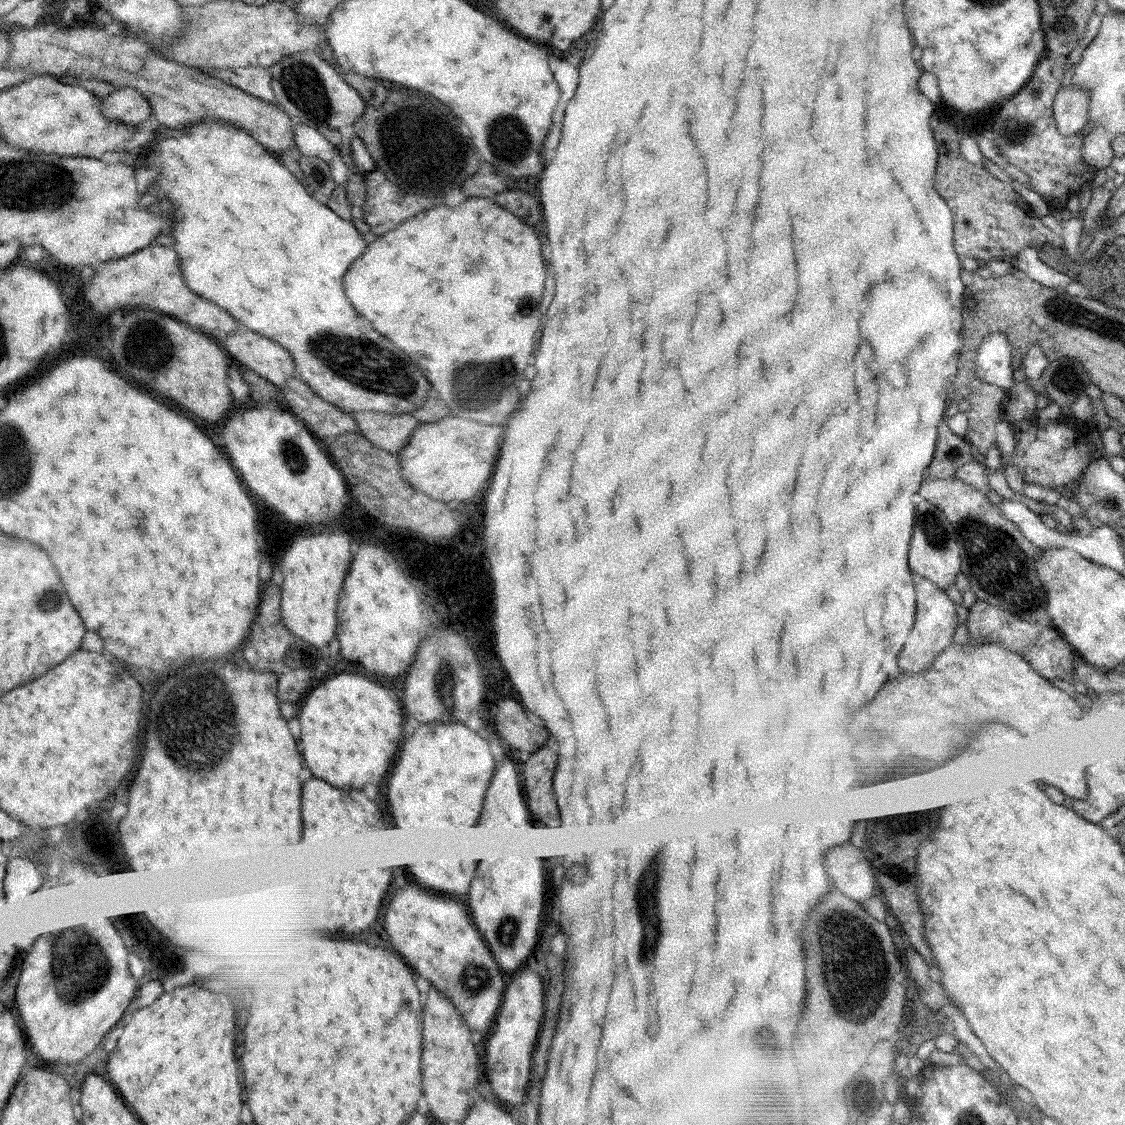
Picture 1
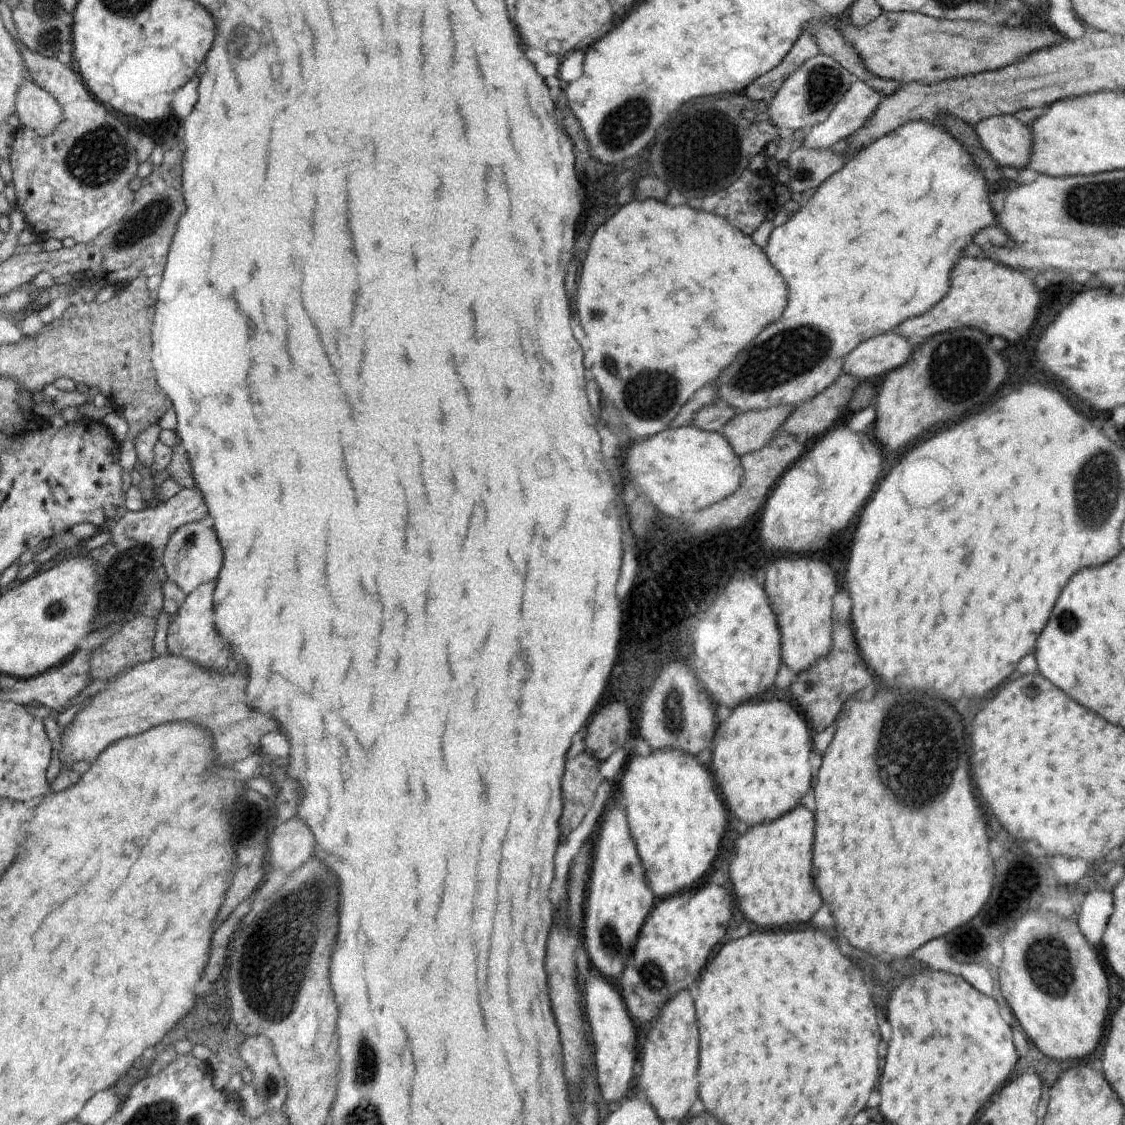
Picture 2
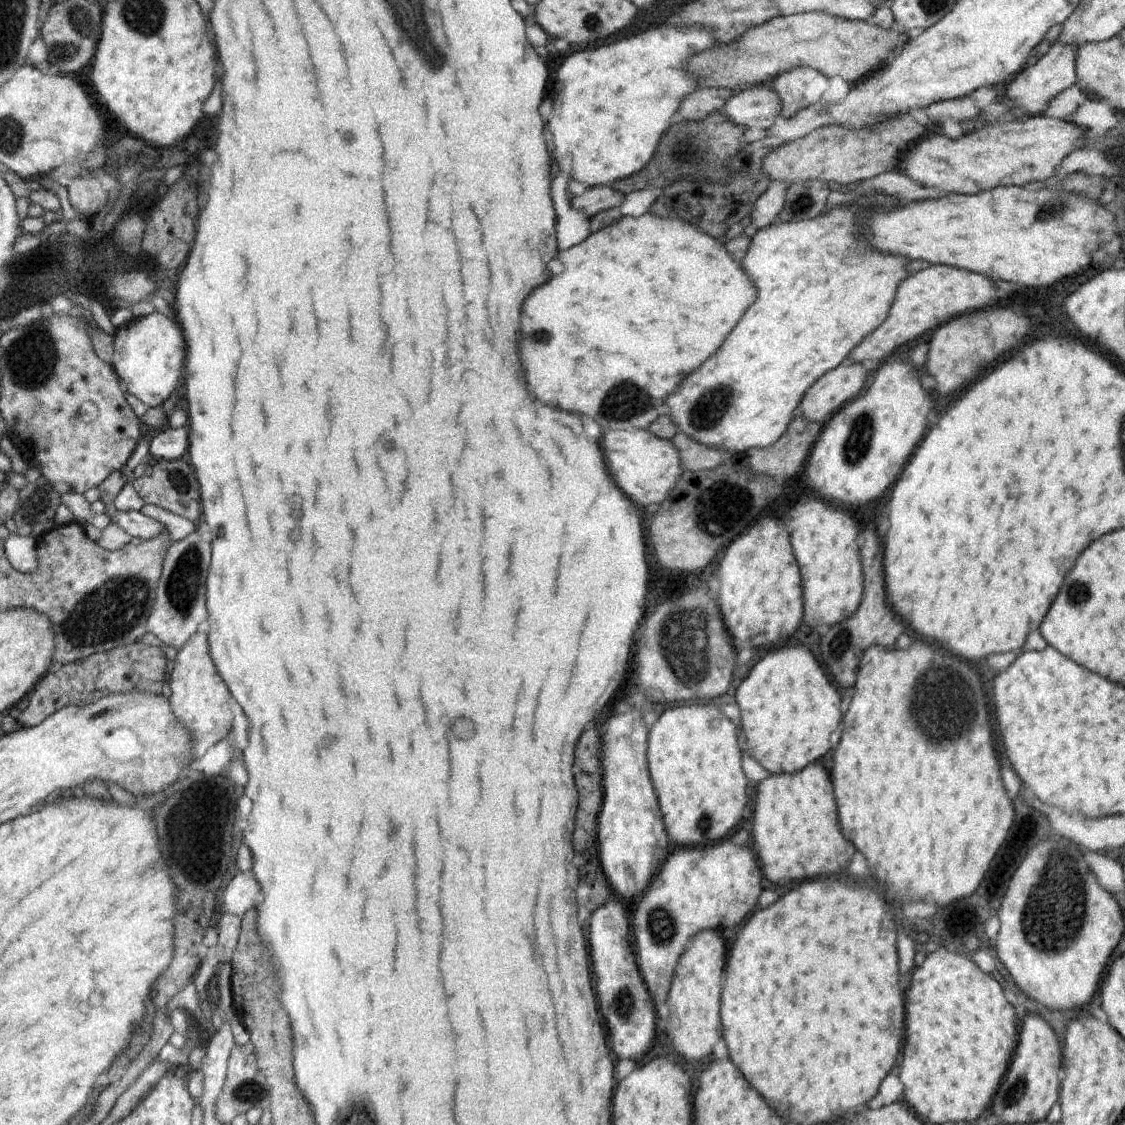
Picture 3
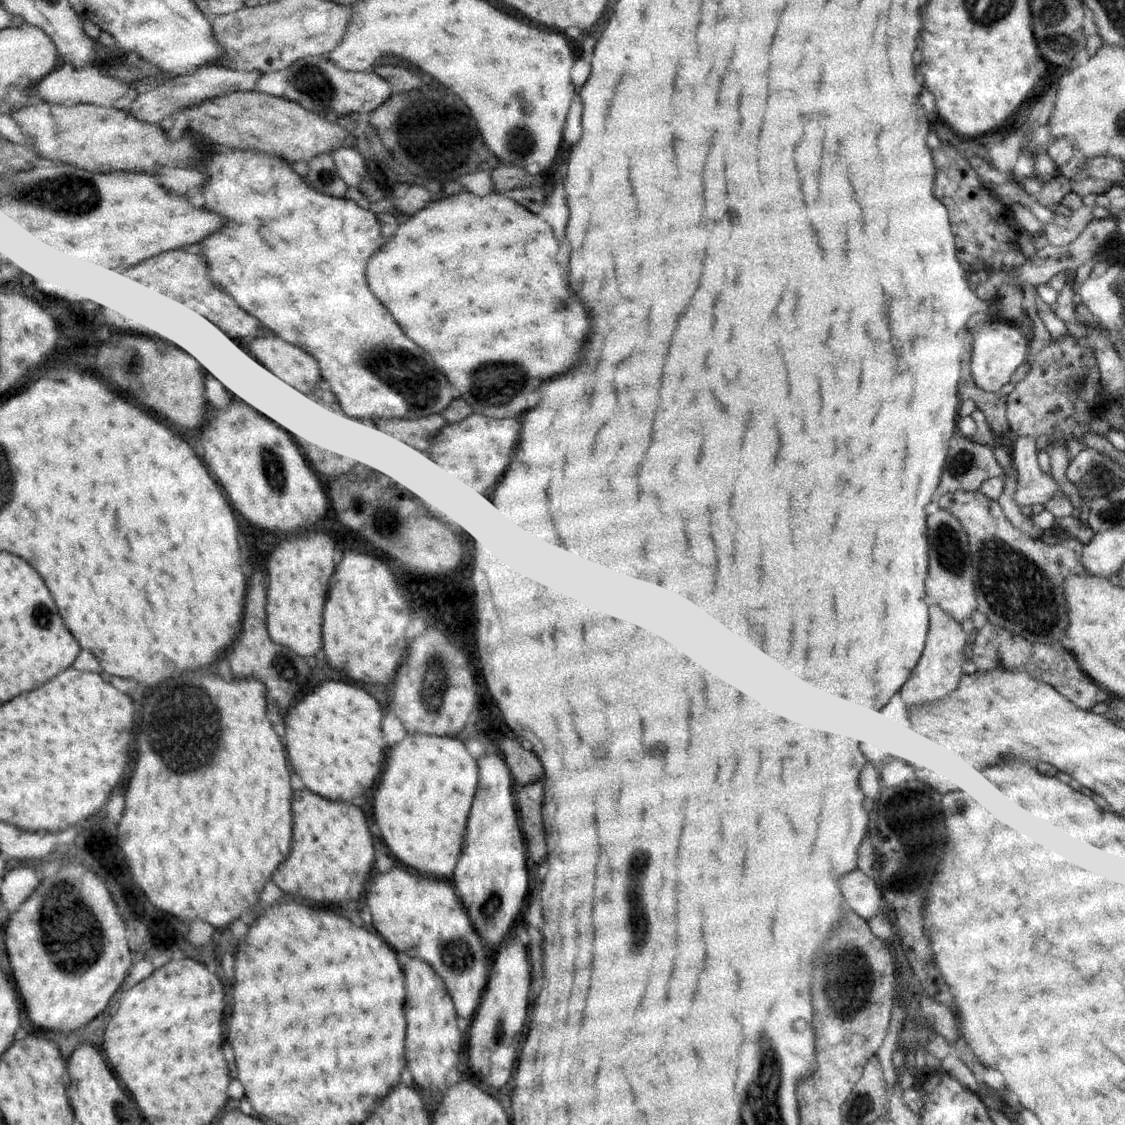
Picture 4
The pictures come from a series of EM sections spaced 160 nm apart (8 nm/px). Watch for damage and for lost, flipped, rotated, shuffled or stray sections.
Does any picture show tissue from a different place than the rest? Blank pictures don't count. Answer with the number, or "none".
none

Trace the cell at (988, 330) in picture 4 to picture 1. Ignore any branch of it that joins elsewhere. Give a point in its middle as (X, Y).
(992, 365)

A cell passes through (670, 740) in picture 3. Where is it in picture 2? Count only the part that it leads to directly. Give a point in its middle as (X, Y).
(677, 817)

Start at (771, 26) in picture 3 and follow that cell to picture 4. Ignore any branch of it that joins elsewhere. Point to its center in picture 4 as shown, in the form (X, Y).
(269, 38)

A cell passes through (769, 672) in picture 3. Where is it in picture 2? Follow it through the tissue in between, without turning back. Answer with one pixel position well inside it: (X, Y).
(761, 757)

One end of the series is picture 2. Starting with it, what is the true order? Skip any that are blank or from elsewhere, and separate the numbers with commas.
2, 1, 4, 3

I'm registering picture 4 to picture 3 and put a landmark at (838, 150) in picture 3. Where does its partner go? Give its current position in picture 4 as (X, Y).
(295, 135)

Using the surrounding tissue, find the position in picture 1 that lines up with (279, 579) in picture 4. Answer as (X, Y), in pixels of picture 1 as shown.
(285, 555)

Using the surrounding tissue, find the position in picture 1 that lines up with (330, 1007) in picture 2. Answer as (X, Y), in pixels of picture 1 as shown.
(795, 1012)

